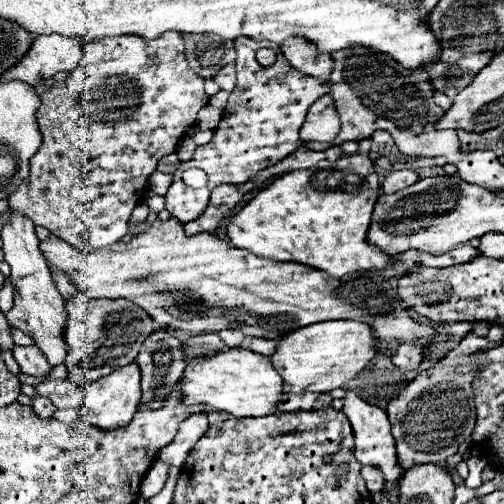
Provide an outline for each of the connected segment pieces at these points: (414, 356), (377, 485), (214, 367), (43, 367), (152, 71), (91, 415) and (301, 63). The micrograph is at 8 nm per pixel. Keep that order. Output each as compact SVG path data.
M403 343L397 353L393 355L393 365L403 369L403 371L415 371L421 363L421 353L413 343Z
M361 467L361 477L365 479L365 485L371 493L383 491L383 473L375 467Z
M243 347L235 349L223 349L217 351L213 357L207 359L193 359L187 363L187 369L181 377L181 397L185 397L185 403L203 403L209 405L213 411L227 411L235 417L263 417L277 411L277 401L283 395L283 379L273 369L271 359L259 353L253 353Z
M35 345L31 347L15 347L13 349L13 355L15 355L15 361L19 365L19 369L27 375L33 375L33 377L47 377L51 373L51 365L49 361L45 359L43 351L39 351Z
M177 31L153 41L135 35L87 41L79 65L65 81L47 87L39 99L41 105L35 117L43 143L31 157L29 175L9 197L9 207L79 249L105 247L127 233L131 211L147 191L149 175L157 169L159 159L177 149L179 141L195 125L199 109L209 103L203 79L187 65L185 41Z
M129 363L129 365L105 375L105 377L97 379L93 385L91 383L85 385L82 388L84 399L81 411L79 411L79 419L91 427L97 427L103 431L125 427L133 419L137 405L141 401L139 381L141 381L141 371L137 367L137 363Z
M287 39L285 43L281 43L281 53L297 71L305 75L323 79L331 75L331 55L317 55L317 47L313 47L309 39Z

